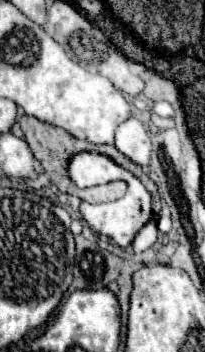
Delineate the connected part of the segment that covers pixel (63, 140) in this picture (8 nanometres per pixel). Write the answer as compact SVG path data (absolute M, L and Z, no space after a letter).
M23 116L23 118L19 120L19 124L21 124L21 130L25 132L25 140L27 140L29 148L33 150L33 156L39 160L39 164L41 164L41 166L45 168L45 172L49 174L51 182L53 182L61 192L67 192L67 194L77 196L77 190L79 190L79 188L71 182L71 178L69 178L69 174L67 174L67 164L69 164L71 156L75 156L77 152L105 154L105 156L109 156L113 162L117 162L121 168L125 168L125 170L129 170L133 176L141 178L141 182L145 182L145 188L149 190L149 194L151 194L151 198L153 198L153 212L159 214L161 204L159 204L159 192L157 192L157 186L155 186L155 184L149 180L149 176L141 170L141 166L137 166L137 164L133 164L131 160L127 160L115 146L97 146L97 144L91 144L91 142L85 142L85 140L79 140L79 138L73 138L73 136L71 136L69 132L65 132L63 128L51 126L51 124L41 122L41 120L33 118L33 116Z

